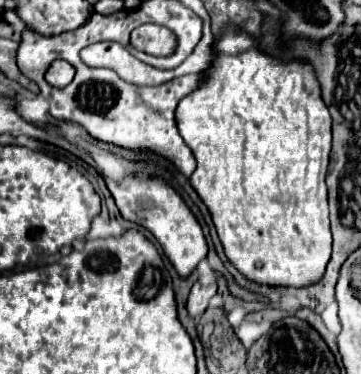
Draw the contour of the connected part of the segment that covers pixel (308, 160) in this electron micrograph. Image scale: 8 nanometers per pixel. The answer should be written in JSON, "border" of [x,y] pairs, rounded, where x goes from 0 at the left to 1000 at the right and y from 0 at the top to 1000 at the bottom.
{"border":[[[623,67],[607,104],[590,115],[590,163],[584,179],[562,190],[562,217],[507,259],[490,281],[490,334],[507,377],[524,388],[546,425],[546,452],[529,468],[529,500],[546,511],[557,537],[573,548],[601,628],[612,639],[623,687],[645,703],[645,714],[679,735],[690,751],[740,767],[861,767],[895,746],[900,714],[917,687],[917,612],[911,612],[911,553],[906,553],[906,500],[900,500],[900,457],[917,404],[917,313],[911,291],[889,265],[889,233],[873,195],[873,179],[850,158],[773,158],[723,131],[717,104],[679,83],[668,67]]]}

